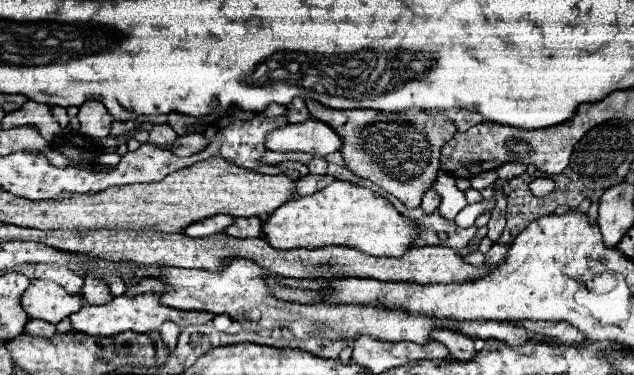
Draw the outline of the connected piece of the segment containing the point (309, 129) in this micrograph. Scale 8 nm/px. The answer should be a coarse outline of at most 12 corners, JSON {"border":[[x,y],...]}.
{"border":[[322,121],[286,125],[266,135],[266,149],[324,157],[342,139]]}

